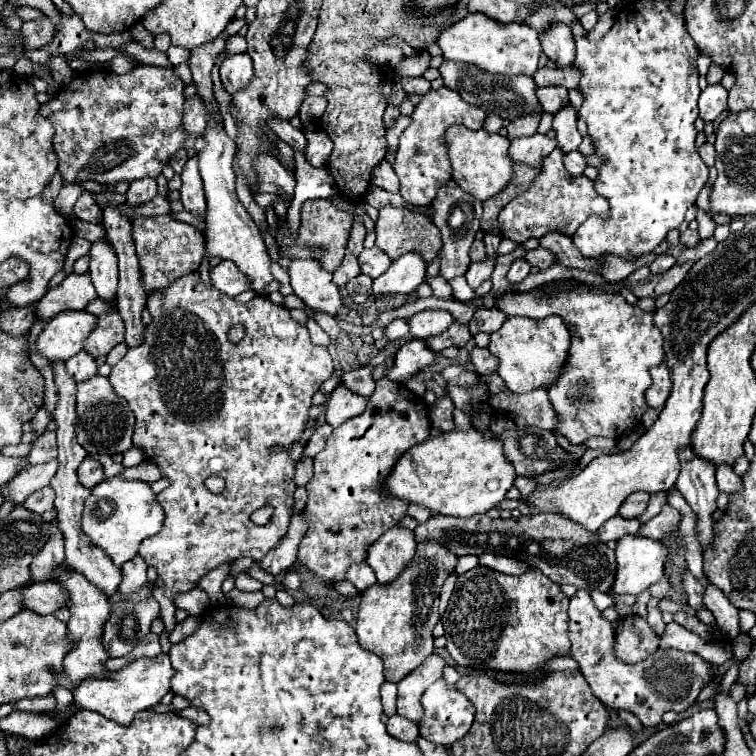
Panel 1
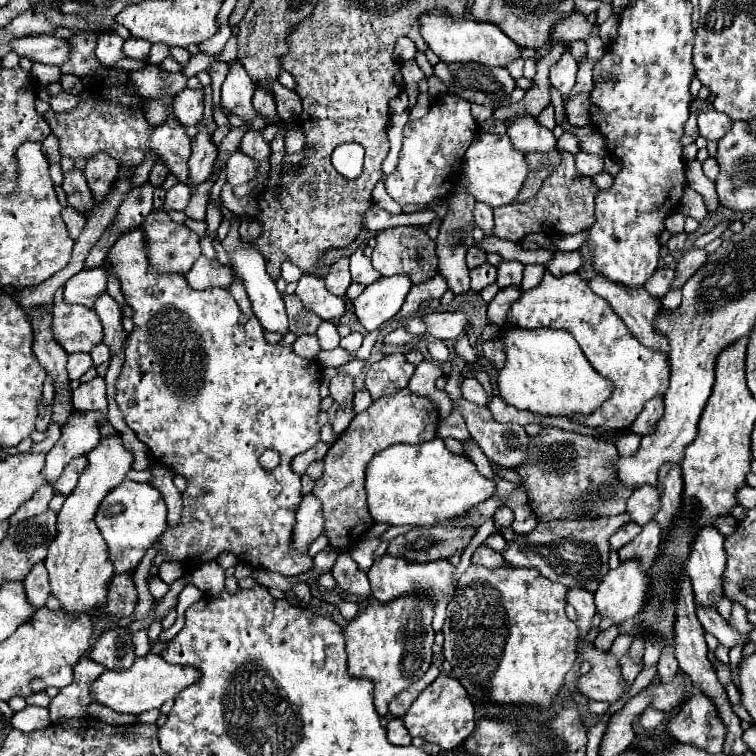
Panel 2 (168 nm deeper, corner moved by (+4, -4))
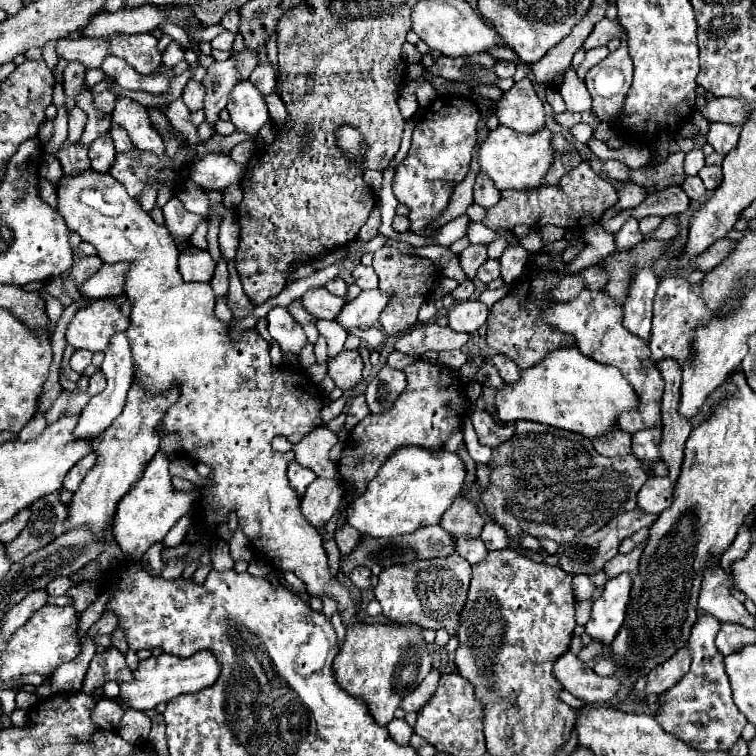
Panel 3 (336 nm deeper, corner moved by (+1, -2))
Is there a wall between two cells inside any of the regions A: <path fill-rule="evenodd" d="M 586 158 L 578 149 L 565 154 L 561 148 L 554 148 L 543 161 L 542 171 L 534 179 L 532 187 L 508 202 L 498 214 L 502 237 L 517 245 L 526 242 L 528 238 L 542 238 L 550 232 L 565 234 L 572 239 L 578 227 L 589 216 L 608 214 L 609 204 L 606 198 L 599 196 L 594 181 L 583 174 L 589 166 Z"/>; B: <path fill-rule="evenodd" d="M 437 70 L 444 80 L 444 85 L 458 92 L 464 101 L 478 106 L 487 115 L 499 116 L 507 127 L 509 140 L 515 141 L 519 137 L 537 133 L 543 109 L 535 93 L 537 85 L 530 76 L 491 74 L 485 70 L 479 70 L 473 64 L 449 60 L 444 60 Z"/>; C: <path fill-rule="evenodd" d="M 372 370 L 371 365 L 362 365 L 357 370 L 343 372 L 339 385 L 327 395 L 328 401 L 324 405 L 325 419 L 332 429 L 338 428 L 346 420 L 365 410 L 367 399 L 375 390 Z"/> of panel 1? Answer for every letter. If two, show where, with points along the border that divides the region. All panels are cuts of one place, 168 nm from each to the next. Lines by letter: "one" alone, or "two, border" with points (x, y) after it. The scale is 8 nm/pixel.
A: two, border (565, 154), (562, 160), (563, 165), (573, 175), (582, 174)
B: two, border (540, 112), (538, 110), (529, 111), (505, 124)
C: two, border (339, 384), (353, 391), (367, 398)

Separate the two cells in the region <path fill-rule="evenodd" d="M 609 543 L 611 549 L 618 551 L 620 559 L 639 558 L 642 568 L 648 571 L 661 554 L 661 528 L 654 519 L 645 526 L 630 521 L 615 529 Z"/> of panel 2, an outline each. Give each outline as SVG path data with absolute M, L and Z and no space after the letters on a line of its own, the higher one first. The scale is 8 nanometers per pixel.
M654 519L641 527L641 532L617 551L620 559L639 558L642 568L648 571L661 554L661 528Z
M633 521L619 525L619 527L615 529L614 534L610 535L609 538L611 549L615 551L620 550L621 546L628 544L641 530L642 527Z

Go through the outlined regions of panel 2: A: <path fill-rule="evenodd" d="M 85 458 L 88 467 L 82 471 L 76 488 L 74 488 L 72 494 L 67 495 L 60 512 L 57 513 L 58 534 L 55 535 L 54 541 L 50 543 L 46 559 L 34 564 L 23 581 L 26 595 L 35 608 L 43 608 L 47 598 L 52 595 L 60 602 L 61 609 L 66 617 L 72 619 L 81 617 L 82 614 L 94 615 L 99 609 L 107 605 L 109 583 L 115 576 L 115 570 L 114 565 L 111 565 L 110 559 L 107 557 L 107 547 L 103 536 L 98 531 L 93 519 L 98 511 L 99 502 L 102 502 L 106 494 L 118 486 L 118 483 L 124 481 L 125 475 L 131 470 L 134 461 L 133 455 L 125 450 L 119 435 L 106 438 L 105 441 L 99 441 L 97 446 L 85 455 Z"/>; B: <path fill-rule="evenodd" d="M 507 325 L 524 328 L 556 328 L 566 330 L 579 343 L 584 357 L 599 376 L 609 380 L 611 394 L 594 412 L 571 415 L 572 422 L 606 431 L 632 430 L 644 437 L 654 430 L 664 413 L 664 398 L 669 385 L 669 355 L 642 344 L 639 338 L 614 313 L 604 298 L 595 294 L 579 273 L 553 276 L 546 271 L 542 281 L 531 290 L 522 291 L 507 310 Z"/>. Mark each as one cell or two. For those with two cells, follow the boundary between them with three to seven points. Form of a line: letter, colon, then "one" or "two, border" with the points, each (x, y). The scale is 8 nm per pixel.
A: two, border (43, 561), (47, 578), (51, 594)
B: two, border (662, 395), (655, 395), (642, 406), (629, 429)

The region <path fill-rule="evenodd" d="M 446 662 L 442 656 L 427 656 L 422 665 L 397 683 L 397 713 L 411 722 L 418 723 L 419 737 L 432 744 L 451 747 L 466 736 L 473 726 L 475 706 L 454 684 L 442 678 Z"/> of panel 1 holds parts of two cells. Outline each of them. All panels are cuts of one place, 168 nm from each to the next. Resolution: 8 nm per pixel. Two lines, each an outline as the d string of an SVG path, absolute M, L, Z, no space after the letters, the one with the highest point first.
M433 654L427 656L422 665L408 674L406 678L397 683L397 713L411 722L421 722L424 714L421 696L427 686L442 678L442 670L446 662L442 656Z
M439 678L424 690L421 696L424 714L421 722L418 722L419 737L432 744L451 747L466 736L470 727L473 726L475 717L475 706L469 698L462 694L454 684L448 684L444 678Z

